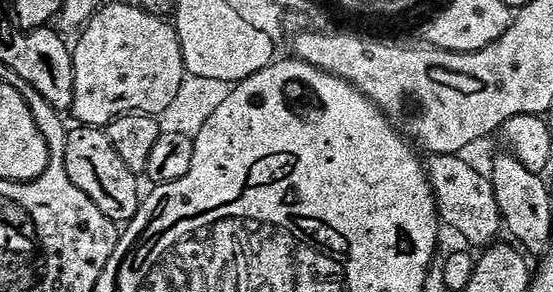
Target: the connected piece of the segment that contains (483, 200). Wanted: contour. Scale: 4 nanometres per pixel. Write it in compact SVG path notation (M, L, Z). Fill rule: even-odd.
M439 153L428 161L428 172L434 186L434 195L438 198L438 216L441 224L455 229L470 245L490 247L503 236L504 226L500 207L496 203L496 191L489 176L474 165L466 162L467 158L452 153Z

